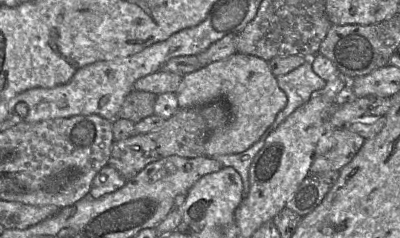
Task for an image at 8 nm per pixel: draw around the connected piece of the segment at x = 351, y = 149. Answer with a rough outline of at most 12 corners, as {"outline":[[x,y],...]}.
{"outline":[[342,127],[335,145],[310,166],[310,175],[339,171],[365,139]]}

